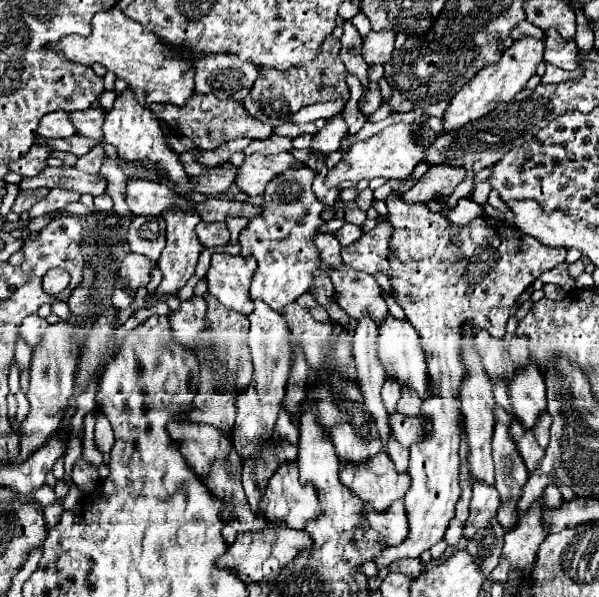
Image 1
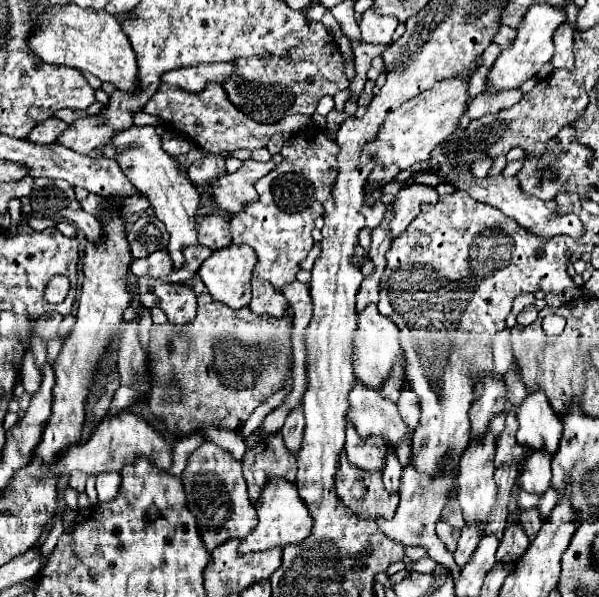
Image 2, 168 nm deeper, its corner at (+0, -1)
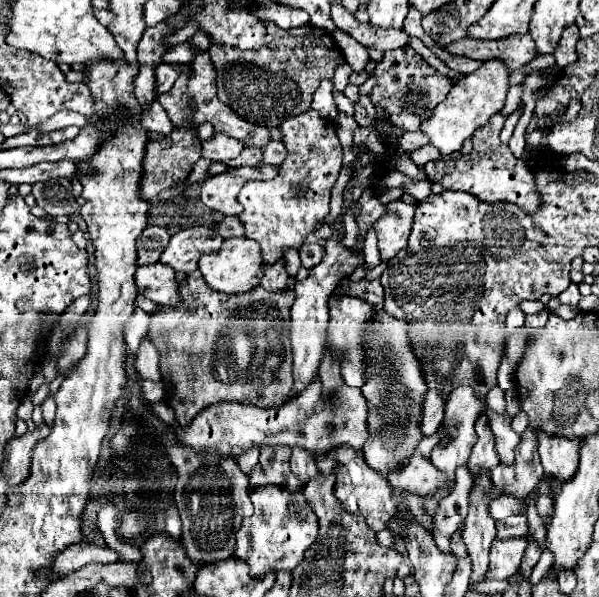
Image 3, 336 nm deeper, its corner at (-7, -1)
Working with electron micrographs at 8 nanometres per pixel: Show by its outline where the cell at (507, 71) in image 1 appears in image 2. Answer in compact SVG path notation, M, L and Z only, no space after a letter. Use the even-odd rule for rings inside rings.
M532 5L532 9L528 9L528 15L524 15L524 21L520 21L516 29L518 31L516 41L506 51L502 51L496 63L492 65L490 77L488 77L488 91L502 93L502 91L518 89L526 79L534 77L542 69L542 65L552 59L552 53L554 53L552 33L564 21L566 21L564 9L552 9L550 5Z

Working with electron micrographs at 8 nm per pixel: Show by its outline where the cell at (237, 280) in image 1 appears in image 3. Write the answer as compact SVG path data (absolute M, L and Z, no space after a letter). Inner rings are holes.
M233 237L231 241L223 241L221 249L211 255L203 255L199 261L199 271L203 273L205 283L219 293L227 295L239 295L253 291L263 275L263 259L259 243L247 237Z

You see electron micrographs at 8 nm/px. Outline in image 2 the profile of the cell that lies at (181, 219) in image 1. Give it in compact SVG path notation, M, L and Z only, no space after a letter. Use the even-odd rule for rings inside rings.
M132 125L130 129L116 133L112 143L114 145L136 143L134 149L120 153L116 161L118 161L120 169L124 171L124 175L132 181L132 185L136 185L136 189L146 193L156 217L166 225L166 229L170 233L170 245L168 245L170 257L172 257L176 267L182 267L182 263L184 263L182 249L188 247L188 245L198 243L196 241L198 233L196 233L196 223L194 223L194 215L196 215L196 209L198 209L198 191L196 191L196 187L192 185L188 175L184 171L180 171L180 167L176 165L176 159L162 149L162 141L160 141L154 127L136 127L136 125Z

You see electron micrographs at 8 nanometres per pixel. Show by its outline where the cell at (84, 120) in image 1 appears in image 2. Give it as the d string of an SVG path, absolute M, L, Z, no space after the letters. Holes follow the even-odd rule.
M60 109L54 113L54 117L66 121L66 123L74 123L80 117L88 117L88 113L86 111L74 111L74 109Z

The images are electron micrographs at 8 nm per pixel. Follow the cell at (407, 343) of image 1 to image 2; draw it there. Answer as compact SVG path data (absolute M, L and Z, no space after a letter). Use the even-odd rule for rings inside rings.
M370 303L364 311L358 311L358 321L356 323L358 323L358 329L356 329L354 353L352 353L354 377L370 389L380 389L384 385L384 381L388 379L396 361L406 365L404 363L404 353L400 349L400 331L388 317L382 317L378 313L374 303Z

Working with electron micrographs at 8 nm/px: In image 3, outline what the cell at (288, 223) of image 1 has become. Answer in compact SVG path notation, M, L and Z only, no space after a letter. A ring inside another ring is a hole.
M315 111L301 113L281 123L283 143L289 151L287 159L279 167L279 175L273 181L247 183L239 193L243 213L239 215L245 235L261 245L261 255L267 265L283 259L285 249L301 249L307 235L323 225L323 217L329 213L331 189L343 167L343 149L335 133L335 125Z

